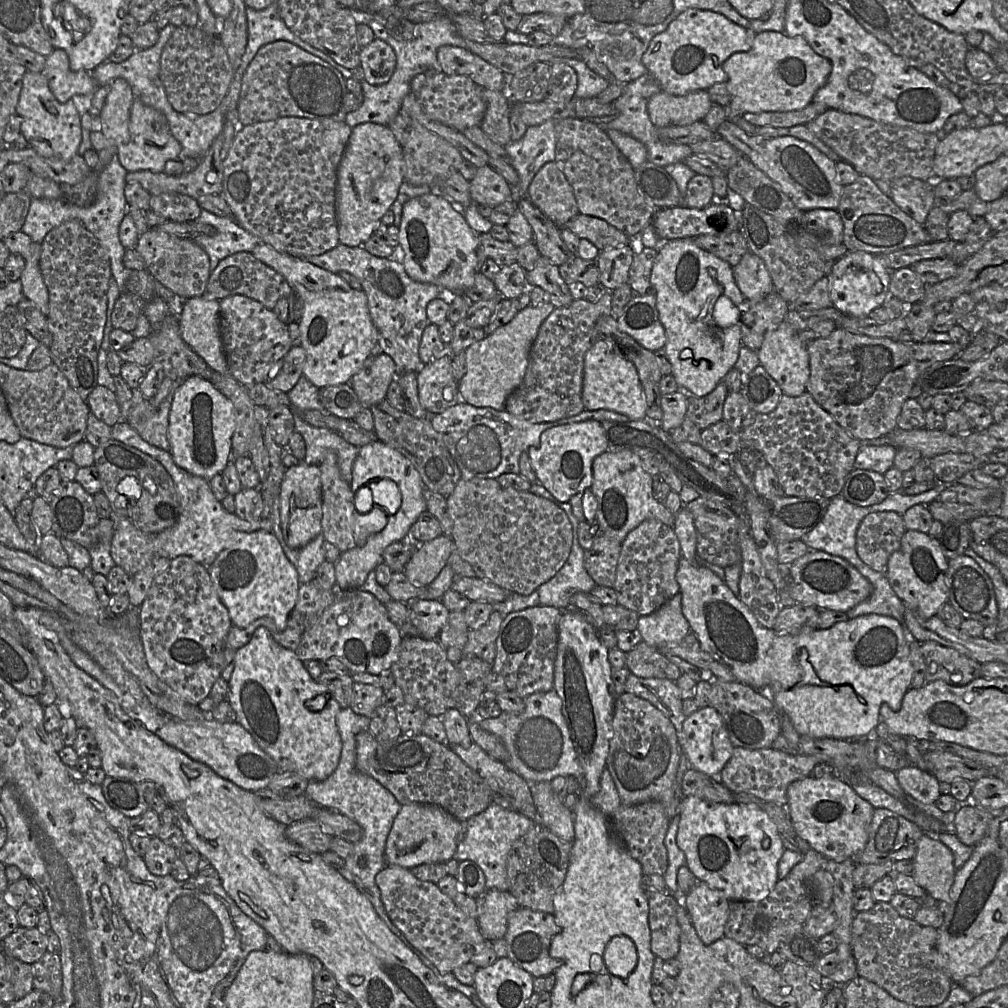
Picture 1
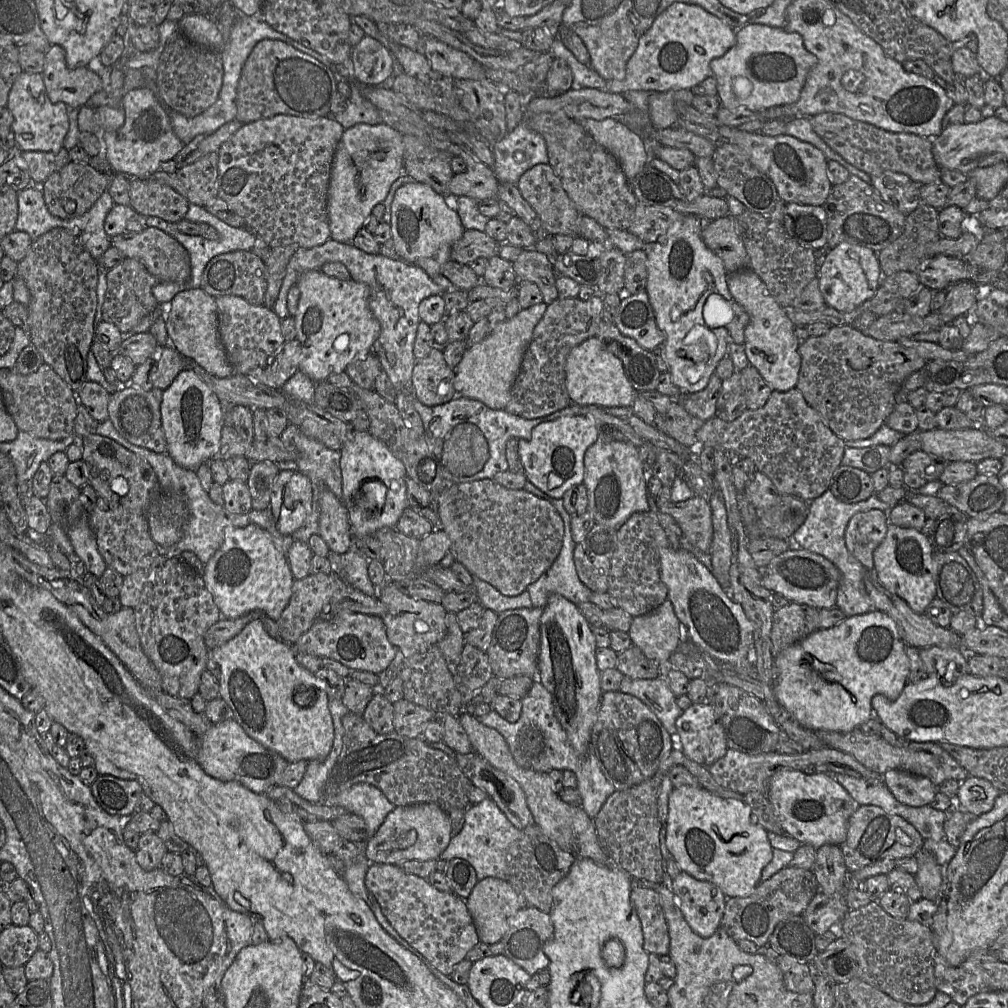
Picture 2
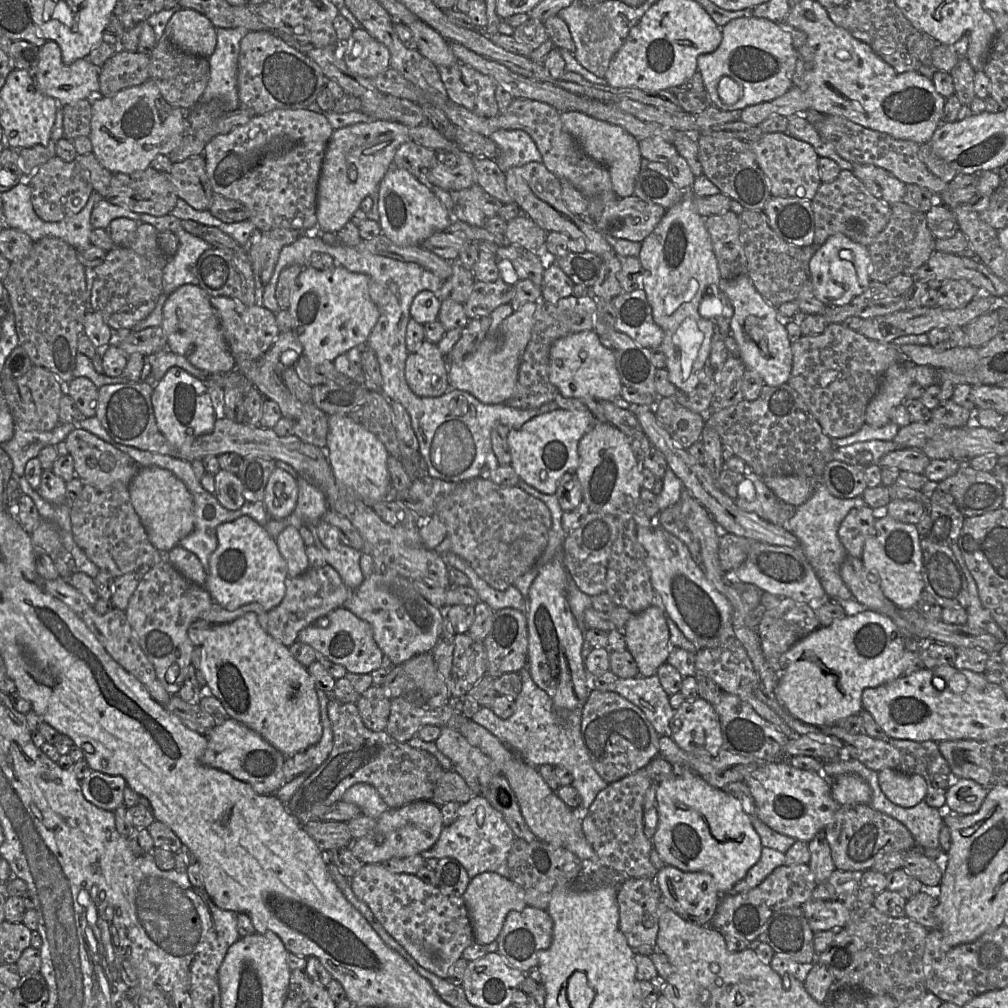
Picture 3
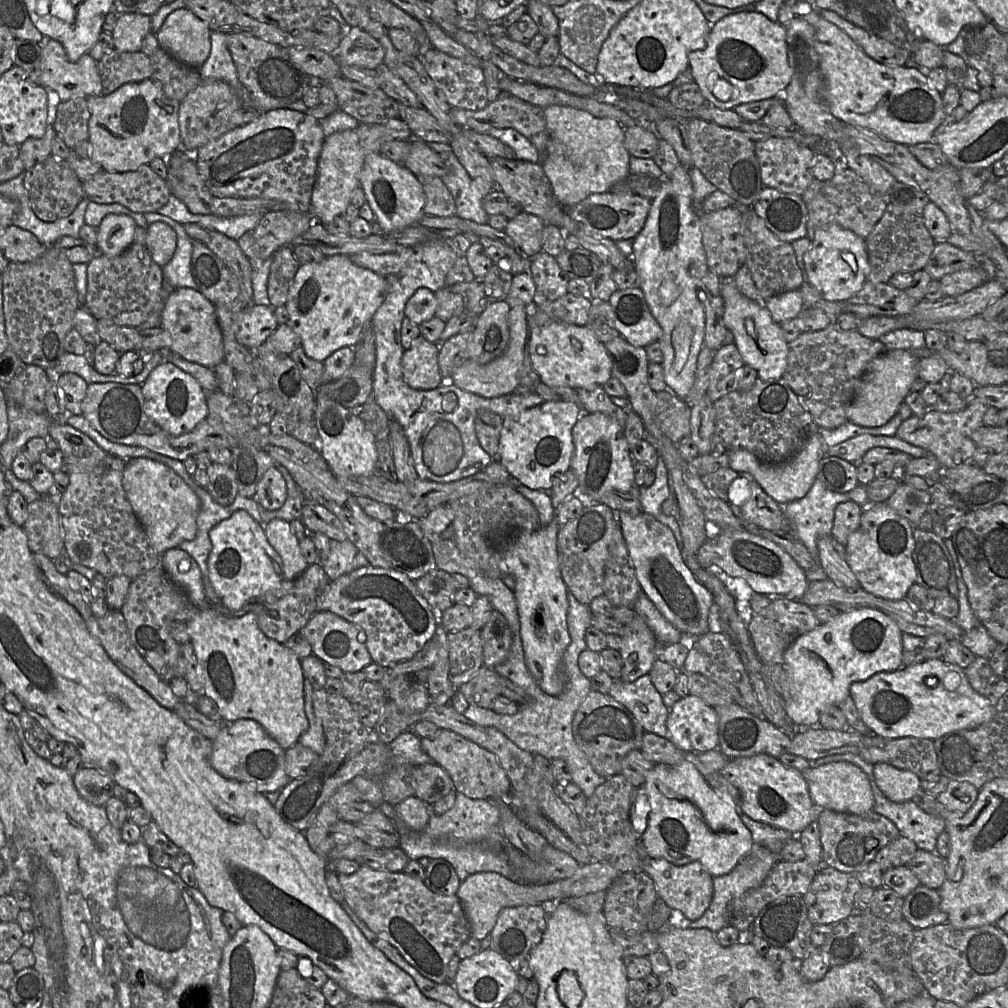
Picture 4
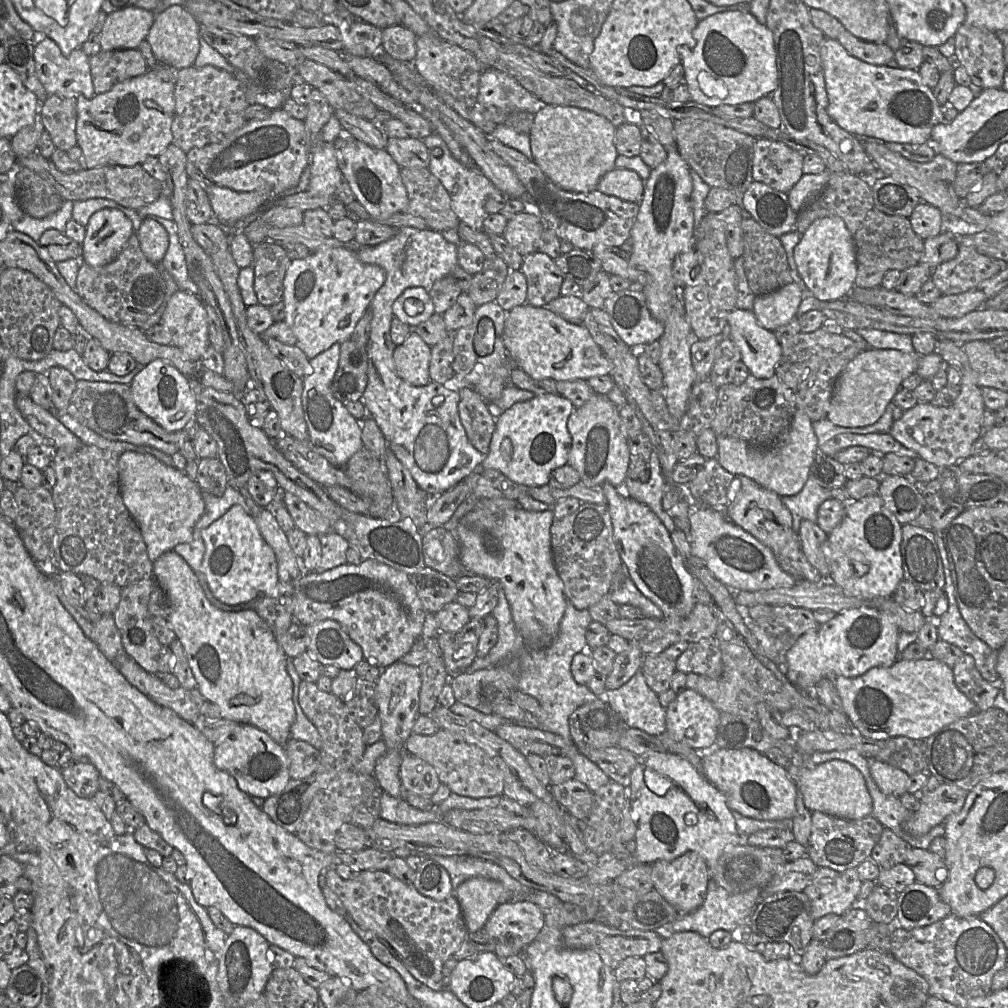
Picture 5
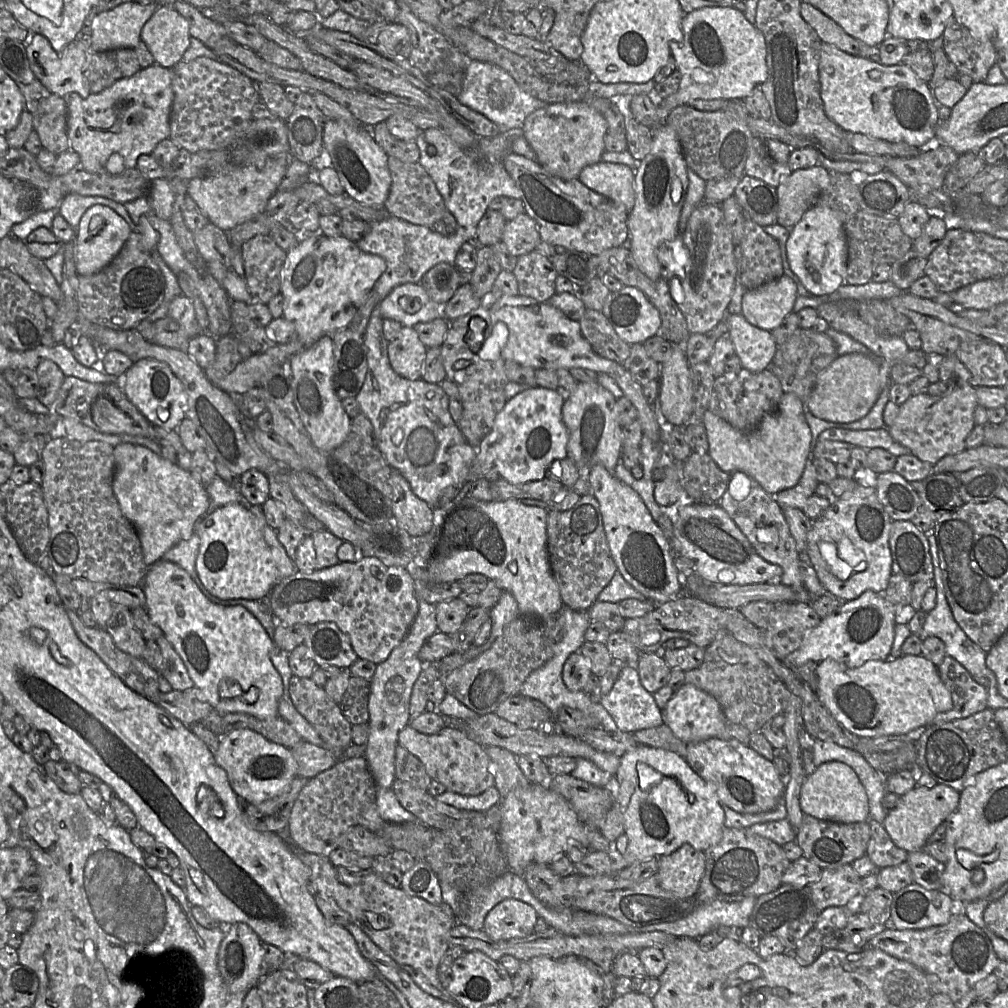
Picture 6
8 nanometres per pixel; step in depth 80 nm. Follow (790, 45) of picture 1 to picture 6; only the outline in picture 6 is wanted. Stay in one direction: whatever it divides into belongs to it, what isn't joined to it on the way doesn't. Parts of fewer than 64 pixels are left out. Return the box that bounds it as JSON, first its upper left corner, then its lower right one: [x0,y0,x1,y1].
[657,7,767,113]

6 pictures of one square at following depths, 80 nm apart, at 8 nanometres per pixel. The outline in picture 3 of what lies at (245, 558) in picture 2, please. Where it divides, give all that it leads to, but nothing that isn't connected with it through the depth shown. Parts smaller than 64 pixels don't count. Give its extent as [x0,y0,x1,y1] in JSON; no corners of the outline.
[205,516,287,610]

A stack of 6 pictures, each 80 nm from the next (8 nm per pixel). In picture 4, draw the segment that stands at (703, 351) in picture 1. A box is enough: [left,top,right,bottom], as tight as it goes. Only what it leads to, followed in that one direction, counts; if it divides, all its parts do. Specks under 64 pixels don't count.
[632,166,710,400]

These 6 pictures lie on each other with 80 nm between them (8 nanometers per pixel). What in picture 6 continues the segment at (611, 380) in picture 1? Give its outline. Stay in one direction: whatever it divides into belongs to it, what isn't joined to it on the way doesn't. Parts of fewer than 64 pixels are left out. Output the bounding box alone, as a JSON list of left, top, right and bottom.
[488,296,619,375]

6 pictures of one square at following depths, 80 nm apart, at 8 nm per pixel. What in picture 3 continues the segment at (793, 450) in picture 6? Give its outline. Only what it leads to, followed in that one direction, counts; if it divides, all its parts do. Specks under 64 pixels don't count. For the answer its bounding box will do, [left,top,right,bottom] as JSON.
[761,476,817,507]

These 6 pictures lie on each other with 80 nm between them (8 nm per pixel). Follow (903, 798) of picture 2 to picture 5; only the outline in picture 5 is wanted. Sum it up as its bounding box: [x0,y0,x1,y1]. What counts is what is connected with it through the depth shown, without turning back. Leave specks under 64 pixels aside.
[868,759,910,797]

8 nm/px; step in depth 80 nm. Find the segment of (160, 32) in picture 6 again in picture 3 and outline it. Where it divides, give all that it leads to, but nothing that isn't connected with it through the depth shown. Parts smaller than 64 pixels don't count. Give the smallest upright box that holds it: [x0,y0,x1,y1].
[165,9,217,58]

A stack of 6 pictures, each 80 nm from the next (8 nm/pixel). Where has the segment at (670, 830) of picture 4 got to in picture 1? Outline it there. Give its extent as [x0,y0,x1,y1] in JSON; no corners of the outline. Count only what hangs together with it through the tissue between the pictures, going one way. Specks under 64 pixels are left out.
[677,796,785,901]

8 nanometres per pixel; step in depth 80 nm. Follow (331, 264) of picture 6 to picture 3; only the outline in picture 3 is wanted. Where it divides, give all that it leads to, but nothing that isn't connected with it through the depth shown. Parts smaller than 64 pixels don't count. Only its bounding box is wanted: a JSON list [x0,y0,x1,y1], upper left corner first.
[288,265,379,364]

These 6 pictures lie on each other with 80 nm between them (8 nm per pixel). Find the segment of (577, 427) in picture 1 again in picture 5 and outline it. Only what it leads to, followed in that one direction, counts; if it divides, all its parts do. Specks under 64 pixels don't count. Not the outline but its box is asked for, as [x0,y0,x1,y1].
[473,394,574,487]

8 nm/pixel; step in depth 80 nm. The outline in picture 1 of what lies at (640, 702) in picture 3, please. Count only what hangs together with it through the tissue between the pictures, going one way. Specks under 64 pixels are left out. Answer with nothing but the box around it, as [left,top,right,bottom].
[624,674,686,734]

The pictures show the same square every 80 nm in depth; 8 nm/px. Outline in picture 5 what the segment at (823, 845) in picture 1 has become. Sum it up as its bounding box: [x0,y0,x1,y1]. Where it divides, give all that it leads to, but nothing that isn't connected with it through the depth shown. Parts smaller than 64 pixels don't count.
[702,748,798,820]

